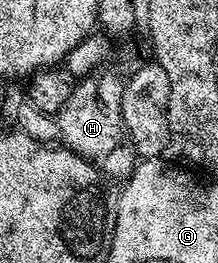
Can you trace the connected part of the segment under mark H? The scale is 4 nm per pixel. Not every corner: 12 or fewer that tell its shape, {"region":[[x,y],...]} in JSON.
{"region":[[81,77],[55,119],[63,145],[105,177],[131,174],[123,81]]}

